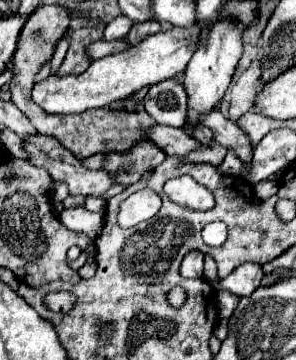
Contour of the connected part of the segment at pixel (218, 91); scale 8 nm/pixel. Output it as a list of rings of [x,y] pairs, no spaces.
[[[221,21],[209,29],[207,39],[201,39],[199,49],[195,51],[195,55],[191,57],[187,69],[185,69],[185,77],[183,77],[183,87],[187,91],[187,119],[185,119],[185,127],[195,127],[201,123],[203,115],[211,113],[213,109],[217,109],[217,105],[221,103],[237,61],[241,59],[243,53],[243,45],[241,45],[241,25],[237,25],[235,21]]]

